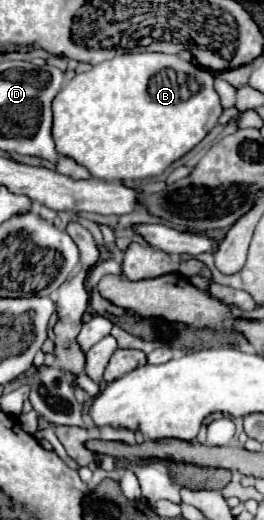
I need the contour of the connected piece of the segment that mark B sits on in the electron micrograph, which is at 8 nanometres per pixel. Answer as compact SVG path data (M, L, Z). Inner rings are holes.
M144 52L122 54L84 74L76 74L54 98L52 112L52 138L58 154L86 166L94 178L130 182L164 174L172 162L188 154L216 126L222 106L208 70L200 70L194 62L186 62L172 54Z

